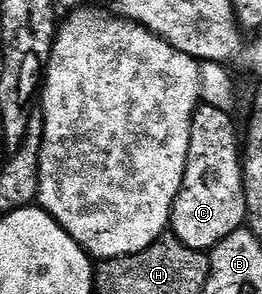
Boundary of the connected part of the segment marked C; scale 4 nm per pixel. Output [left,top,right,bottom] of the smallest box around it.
[171,103,246,253]

